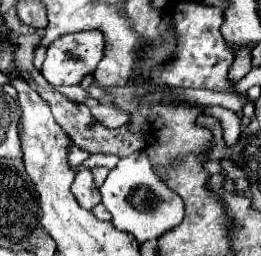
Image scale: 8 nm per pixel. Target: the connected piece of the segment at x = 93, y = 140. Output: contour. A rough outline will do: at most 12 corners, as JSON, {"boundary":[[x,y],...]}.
{"boundary":[[36,35],[16,37],[16,69],[50,105],[56,123],[88,153],[146,149],[128,123],[104,127],[84,103],[58,93],[34,67]]}

